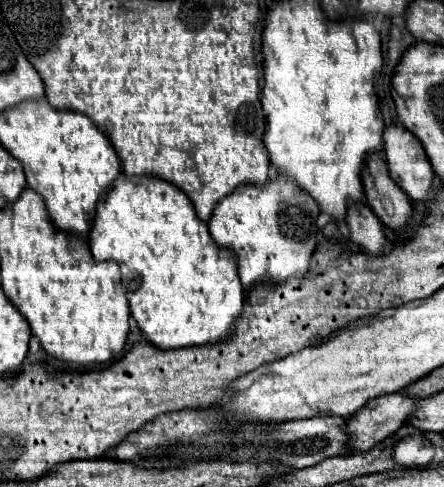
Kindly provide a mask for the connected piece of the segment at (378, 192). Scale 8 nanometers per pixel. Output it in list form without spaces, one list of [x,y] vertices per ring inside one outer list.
[[[370,154],[362,170],[366,202],[388,228],[404,228],[412,218],[408,196],[390,178],[382,154]]]

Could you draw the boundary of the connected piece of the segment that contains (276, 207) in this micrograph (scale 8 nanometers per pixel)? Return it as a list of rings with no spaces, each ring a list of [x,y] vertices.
[[[276,176],[264,186],[240,186],[234,194],[220,200],[208,222],[208,230],[220,248],[236,256],[238,276],[248,290],[256,284],[304,278],[316,248],[316,202],[292,180]]]

